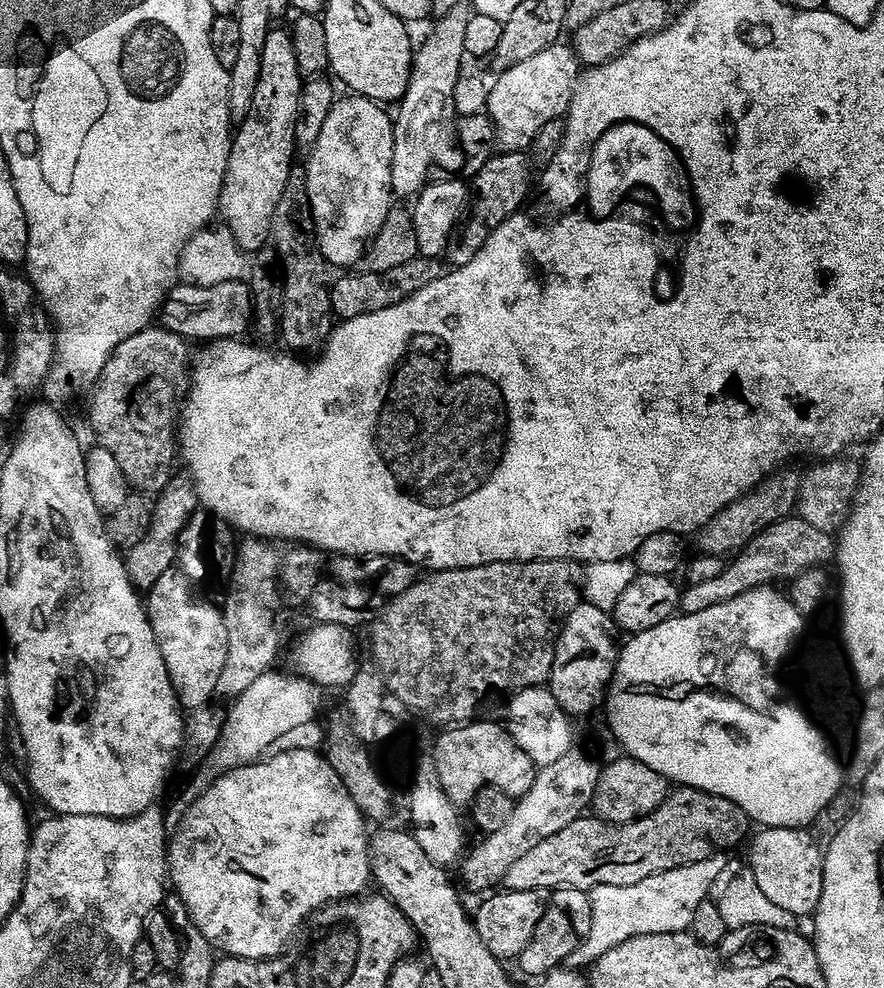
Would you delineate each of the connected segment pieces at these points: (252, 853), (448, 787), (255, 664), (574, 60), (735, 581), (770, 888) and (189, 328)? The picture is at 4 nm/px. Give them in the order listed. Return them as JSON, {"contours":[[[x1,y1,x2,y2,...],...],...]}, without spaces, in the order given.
{"contours":[[[288,749,284,753,264,756,249,764,229,769,189,806,166,844,166,876,170,881,171,891,181,899,188,912,191,927,199,930,213,949,230,956,265,960,283,952,304,921,317,908,327,904,329,900,359,897,367,889,364,887,370,884,372,863,368,861,370,836,367,831,364,833,364,827,364,815,358,810,358,806,354,806,354,798,350,798,342,778,334,774,327,758,314,749]],[[492,718,470,720,467,724,454,724,443,729,444,732,430,749,434,766,438,770,438,782,446,790,446,798,457,806,471,805,479,788,495,786,507,796,519,798,530,790,538,765,529,758,526,750,514,742,503,723,495,724]],[[248,538,239,545,234,567,230,573,232,581,224,596,222,611,226,622,226,662,222,674,218,674,215,695,235,698,258,676,269,671,280,652,280,616,276,611,282,607,280,565,282,552,275,543,259,538]],[[557,42,538,50,514,66,503,69,496,81,488,84,486,111,496,131,501,152,524,152,531,149,538,130,545,122,554,122,567,113,582,65,579,56,567,43]],[[798,514,788,516,785,520,775,520,725,563,722,574,707,582,688,584,681,591,679,611,683,614,698,614,698,610,706,610,710,606,718,606,718,602,738,598,738,594,751,588,780,582,776,580,791,582,806,570,827,565,827,560,831,561,835,555,836,540,833,533,818,530,818,526,810,526,810,522]],[[772,827,759,829,756,836,751,837,748,867,754,874,756,884,761,892,767,896,773,904,788,910,797,918,811,915,817,906,821,896,821,878,824,872,823,849,809,835,810,832,800,828]],[[243,279,218,282,214,286,177,283,164,297,158,313,163,327,195,342,211,342,217,338,240,338,254,324,251,287]]]}

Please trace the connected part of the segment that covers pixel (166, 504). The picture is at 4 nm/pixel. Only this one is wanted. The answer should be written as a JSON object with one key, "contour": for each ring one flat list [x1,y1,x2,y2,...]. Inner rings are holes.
{"contour":[[174,474,170,482,155,497,154,518,150,522,150,530,146,530,146,538,142,542,131,545,126,552,128,577,137,590,147,590,162,578,177,563,176,551,178,538,186,526,186,522,198,510,196,488,192,485,192,478,187,474]]}

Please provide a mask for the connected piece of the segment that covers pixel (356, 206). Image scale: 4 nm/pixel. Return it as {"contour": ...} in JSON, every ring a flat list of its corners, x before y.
{"contour":[[344,94,335,101,319,131,318,140,307,153,308,164,304,168,306,190,312,207,312,217,316,227,316,241,329,265,359,265,368,244,378,234,389,208,394,204,394,193,390,182,390,166,394,158,393,117,383,112,377,101]]}

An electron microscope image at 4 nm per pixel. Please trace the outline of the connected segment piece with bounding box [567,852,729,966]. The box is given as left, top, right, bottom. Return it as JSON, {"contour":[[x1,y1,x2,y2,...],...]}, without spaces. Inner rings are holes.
{"contour":[[715,852,710,858,702,858,702,862,690,862,686,866,678,866,674,870,662,870,658,874,650,874,650,878,642,878,630,886,594,886,588,892,588,897,590,898,590,931,586,934,584,941,568,955,567,963,572,966,580,966,576,964,591,965,592,961,597,960,606,950,618,946,618,942,626,942,626,938,634,938,638,934,662,934,663,932,683,932,691,929,694,910,698,910,698,906,702,901,709,899,714,886,714,878,718,878,718,873,722,871,722,866,726,866,728,862,729,857,725,853]]}

